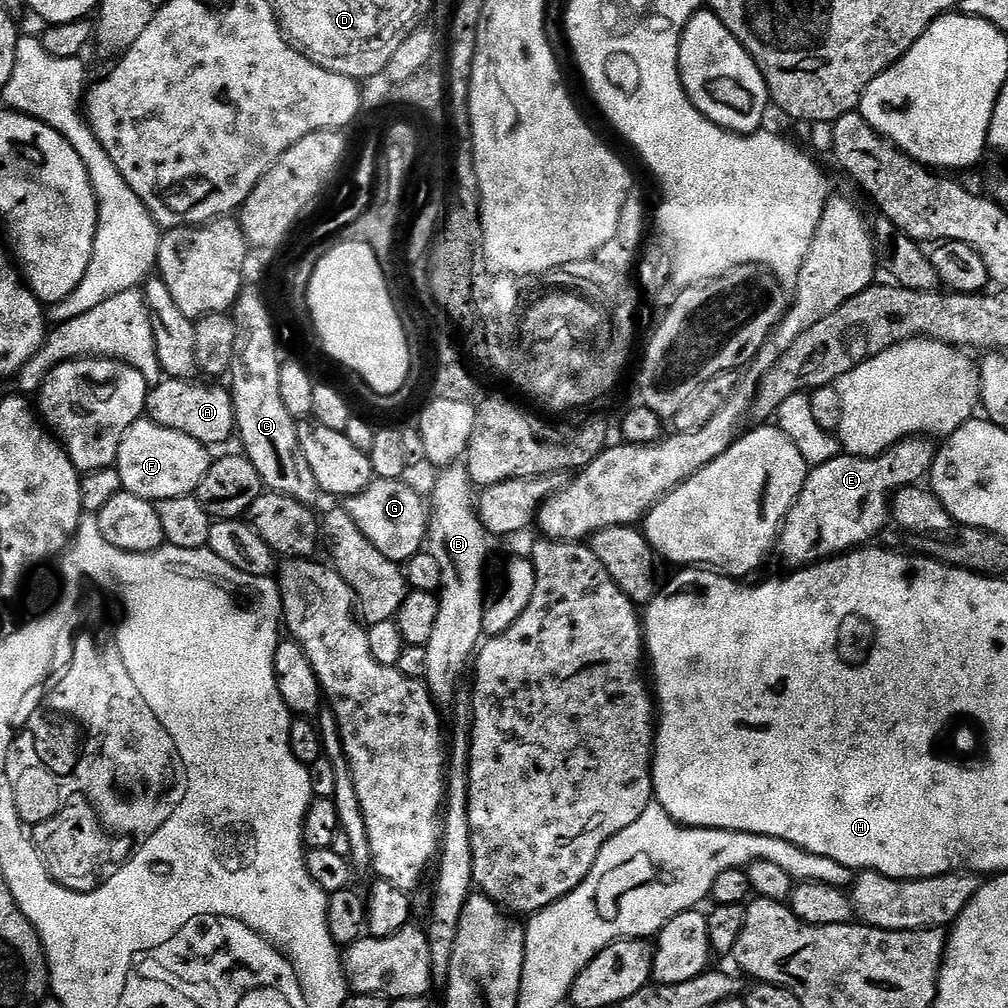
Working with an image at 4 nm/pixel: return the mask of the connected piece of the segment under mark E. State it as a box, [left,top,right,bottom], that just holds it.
[778,438,937,570]

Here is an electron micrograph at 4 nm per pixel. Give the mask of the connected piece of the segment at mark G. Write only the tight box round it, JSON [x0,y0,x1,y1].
[342,479,430,562]

